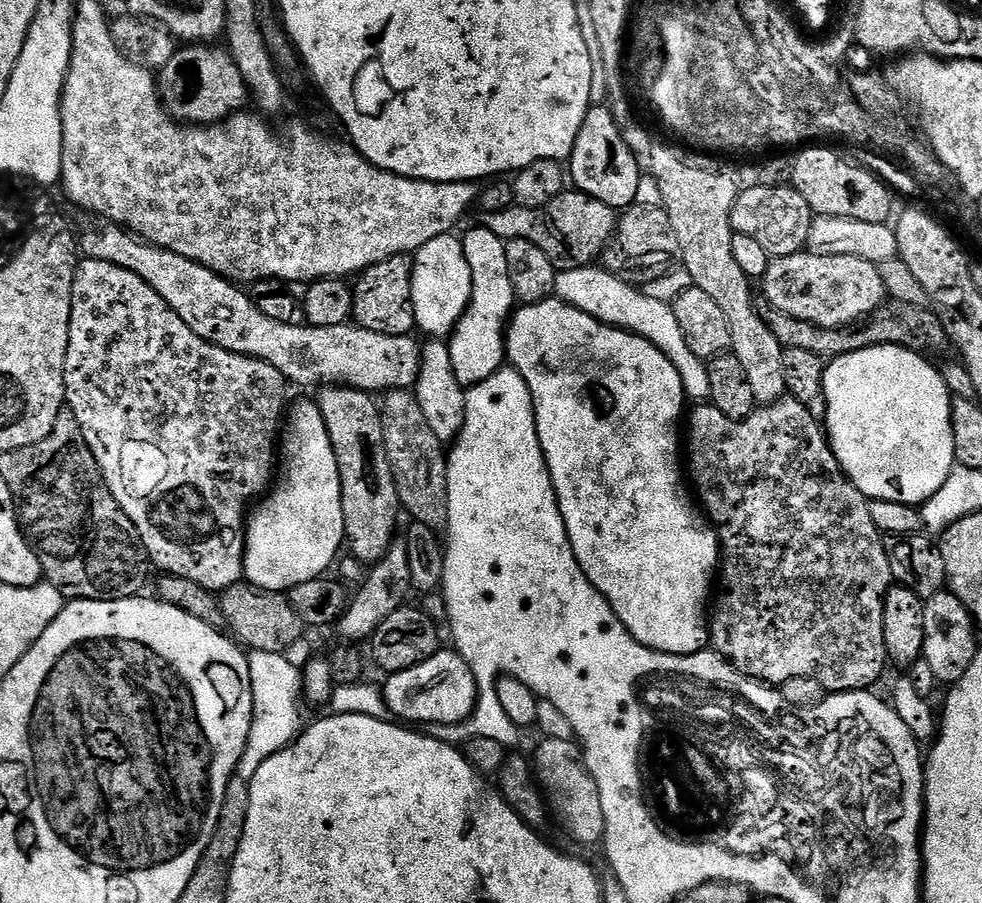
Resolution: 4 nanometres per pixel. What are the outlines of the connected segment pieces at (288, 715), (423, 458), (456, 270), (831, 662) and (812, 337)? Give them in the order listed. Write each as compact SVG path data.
M258 652L254 656L254 687L256 689L255 716L251 736L240 768L245 773L255 772L262 762L288 747L302 731L300 724L300 694L305 691L301 669L287 661L283 652Z
M392 390L382 400L382 426L386 438L386 454L394 470L403 511L424 524L428 530L448 527L448 452L434 434L426 413L418 404L415 391Z
M449 234L430 238L426 246L414 253L412 266L412 297L417 329L428 338L444 338L451 333L472 301L470 262L466 262L464 241L459 235Z
M785 395L783 400L757 407L750 418L745 420L726 418L726 414L722 414L722 410L718 410L711 402L700 402L693 408L696 409L693 410L692 417L690 412L686 420L686 468L687 471L688 468L692 471L691 483L694 485L695 495L698 500L700 495L699 503L715 528L716 535L720 537L722 549L722 579L718 584L720 597L717 600L715 597L714 611L710 616L711 647L739 672L744 672L755 680L763 680L765 684L779 686L790 682L790 678L814 678L814 682L822 682L829 694L871 689L872 683L883 674L884 667L889 667L890 664L886 650L884 603L894 581L885 537L874 526L874 518L870 518L870 501L842 470L831 444L828 443L821 421L819 424L812 417L813 409L809 405L789 395Z
M889 299L874 309L871 314L856 320L846 328L814 326L814 322L802 322L802 318L782 314L782 310L771 306L765 307L762 315L770 326L774 338L778 338L778 342L784 349L807 350L809 354L818 354L818 358L822 358L825 362L837 360L846 354L854 354L858 350L870 350L878 346L909 348L912 352L932 354L928 352L940 352L944 347L947 349L950 344L944 329L944 320L931 307L910 306L906 302L893 299Z

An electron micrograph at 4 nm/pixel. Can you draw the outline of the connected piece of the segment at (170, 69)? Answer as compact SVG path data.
M193 43L191 46L181 47L166 62L166 66L159 69L158 87L162 93L162 99L169 112L181 122L189 124L215 124L228 119L230 114L235 114L249 103L250 89L242 76L242 70L238 70L236 59L227 47L213 46L211 43L198 44Z

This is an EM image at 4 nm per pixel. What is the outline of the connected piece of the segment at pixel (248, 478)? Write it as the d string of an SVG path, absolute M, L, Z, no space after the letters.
M84 258L79 261L72 291L70 342L64 371L66 404L70 410L72 408L71 413L74 418L79 421L85 433L95 441L98 448L98 443L100 443L99 451L103 453L106 460L106 455L108 455L109 462L116 467L125 494L134 503L144 507L144 512L148 515L154 531L166 533L167 545L161 550L160 555L156 554L154 558L155 565L159 569L161 567L160 570L163 573L198 582L200 586L213 594L223 593L230 586L243 581L244 559L247 553L246 517L250 512L248 503L255 496L263 497L273 483L274 473L278 468L278 441L282 436L282 425L285 423L286 409L290 404L288 388L290 389L289 380L270 362L253 356L243 356L198 338L198 334L194 334L194 330L190 330L190 326L186 326L186 322L182 322L182 318L175 310L138 274L122 266L114 266L105 260Z

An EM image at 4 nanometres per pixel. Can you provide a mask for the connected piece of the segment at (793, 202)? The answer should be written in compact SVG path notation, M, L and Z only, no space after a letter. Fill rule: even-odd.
M745 187L734 202L732 230L735 234L747 234L749 238L755 238L767 250L769 257L785 256L807 249L813 219L812 208L796 188Z

